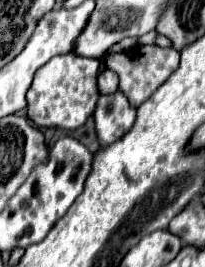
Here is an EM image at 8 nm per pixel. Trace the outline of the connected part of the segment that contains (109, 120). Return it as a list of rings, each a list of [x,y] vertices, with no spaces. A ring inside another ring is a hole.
[[[123,91],[111,95],[101,95],[95,109],[95,129],[101,145],[113,143],[125,131],[131,129],[135,121],[135,107],[129,103]]]

